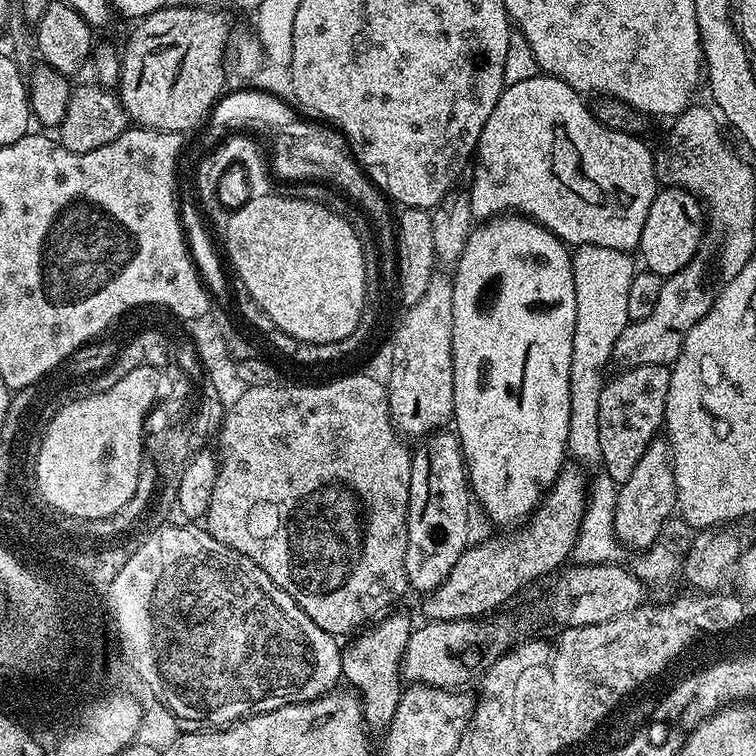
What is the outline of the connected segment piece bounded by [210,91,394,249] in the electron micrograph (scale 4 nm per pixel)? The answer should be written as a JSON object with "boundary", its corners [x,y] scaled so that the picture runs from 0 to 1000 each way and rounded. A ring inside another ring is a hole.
{"boundary":[[[307,122],[291,128],[286,134],[284,143],[280,144],[278,164],[286,169],[307,169],[302,172],[321,172],[328,177],[337,177],[340,181],[351,180],[354,190],[360,194],[360,206],[357,201],[357,222],[361,229],[365,228],[376,238],[397,238],[396,241],[422,241],[430,246],[438,246],[459,259],[488,291],[492,292],[492,300],[500,308],[500,323],[504,329],[517,329],[521,323],[521,275],[512,259],[503,253],[501,246],[481,229],[476,216],[459,194],[444,192],[444,185],[433,175],[433,168],[414,161],[411,157],[401,159],[385,136],[380,138],[376,132],[369,132],[365,127],[358,127],[354,122]]]}

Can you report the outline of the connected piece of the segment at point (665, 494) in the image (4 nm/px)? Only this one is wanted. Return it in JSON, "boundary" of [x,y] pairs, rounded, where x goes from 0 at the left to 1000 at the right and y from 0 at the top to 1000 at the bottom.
{"boundary":[[[869,579],[854,590],[849,606],[844,606],[844,616],[833,626],[833,632],[819,642],[815,653],[815,675],[812,677],[812,701],[827,726],[856,728],[869,718],[878,692],[896,676],[894,639],[892,638],[892,616],[889,615],[889,591],[882,581]]]}

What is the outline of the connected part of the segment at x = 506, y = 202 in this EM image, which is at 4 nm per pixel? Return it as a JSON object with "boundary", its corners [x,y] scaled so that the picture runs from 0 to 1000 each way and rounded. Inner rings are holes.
{"boundary":[[[713,98],[700,106],[669,114],[667,122],[660,127],[657,139],[653,140],[652,149],[644,156],[642,167],[638,167],[638,177],[630,189],[627,216],[622,222],[624,249],[618,250],[622,278],[626,287],[635,294],[652,290],[663,283],[687,283],[708,291],[712,296],[718,296],[753,325],[784,323],[836,336],[847,327],[849,299],[854,299],[854,283],[860,283],[860,267],[865,267],[870,253],[865,201],[861,194],[857,197],[844,181],[835,180],[835,173],[806,169],[798,164],[771,132],[774,132],[771,126],[759,120],[746,106],[724,98]]]}

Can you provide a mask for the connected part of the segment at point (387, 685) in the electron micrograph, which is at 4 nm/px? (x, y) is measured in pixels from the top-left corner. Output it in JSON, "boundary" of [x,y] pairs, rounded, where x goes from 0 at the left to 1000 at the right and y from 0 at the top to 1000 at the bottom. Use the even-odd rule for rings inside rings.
{"boundary":[[[521,811],[507,813],[451,856],[451,896],[456,903],[463,902],[467,906],[463,907],[478,921],[483,959],[495,971],[509,970],[525,943],[532,918],[534,865],[548,835],[548,824],[537,813]]]}

